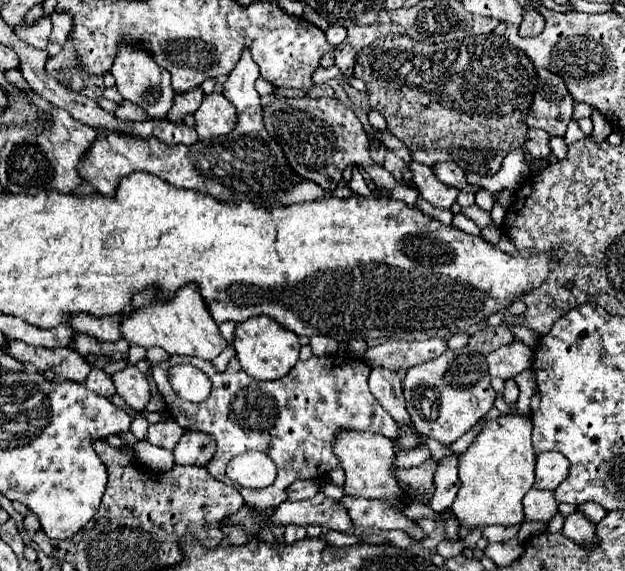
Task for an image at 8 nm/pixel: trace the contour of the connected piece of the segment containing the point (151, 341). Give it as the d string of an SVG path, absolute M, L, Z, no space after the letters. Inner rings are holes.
M148 287L144 295L136 295L136 299L132 299L132 307L140 307L140 311L118 315L122 339L130 345L140 345L144 349L162 347L170 355L192 355L206 361L212 361L228 345L220 335L218 323L208 315L208 307L204 307L204 299L200 299L200 291L196 291L196 287L182 287L176 291L176 299L156 299L156 295L152 295L152 287Z

